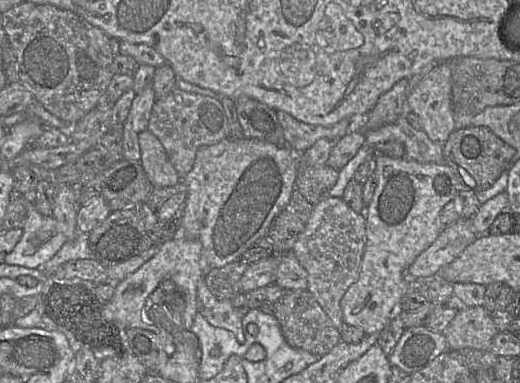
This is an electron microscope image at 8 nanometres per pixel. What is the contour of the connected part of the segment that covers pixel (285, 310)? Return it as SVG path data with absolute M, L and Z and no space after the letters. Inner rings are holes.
M307 290L286 291L271 304L271 313L278 320L282 335L292 348L302 349L321 357L341 341L339 331Z

